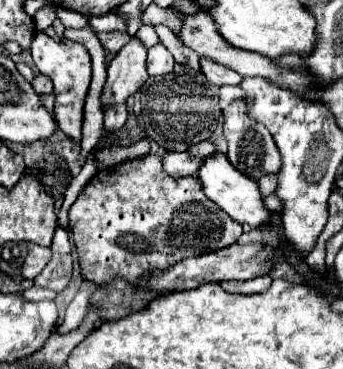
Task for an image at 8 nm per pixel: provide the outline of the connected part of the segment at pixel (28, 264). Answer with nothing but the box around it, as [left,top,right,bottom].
[16,243,52,279]

